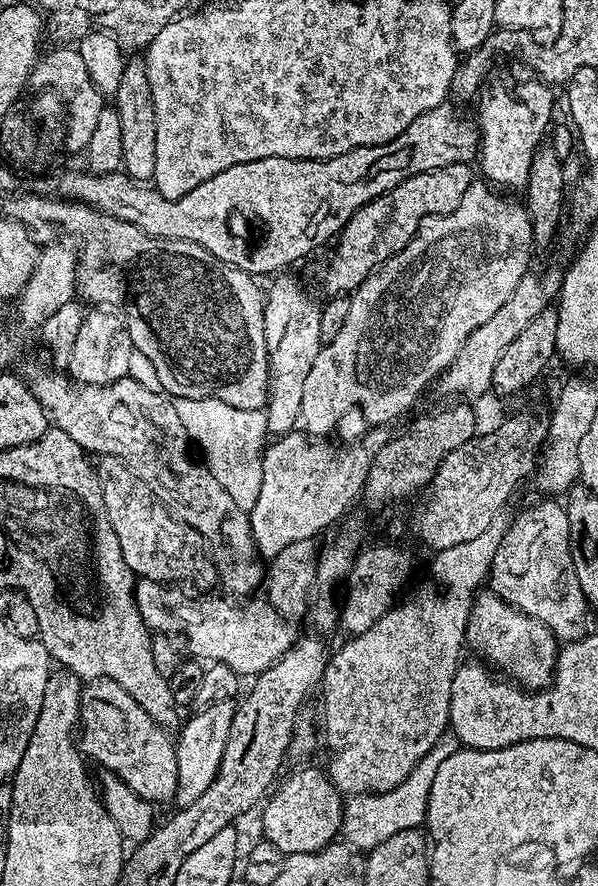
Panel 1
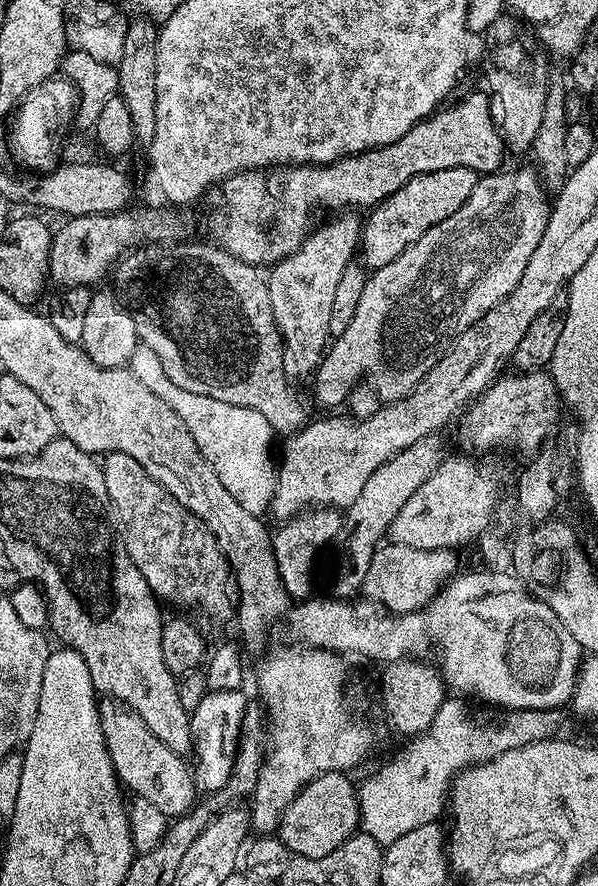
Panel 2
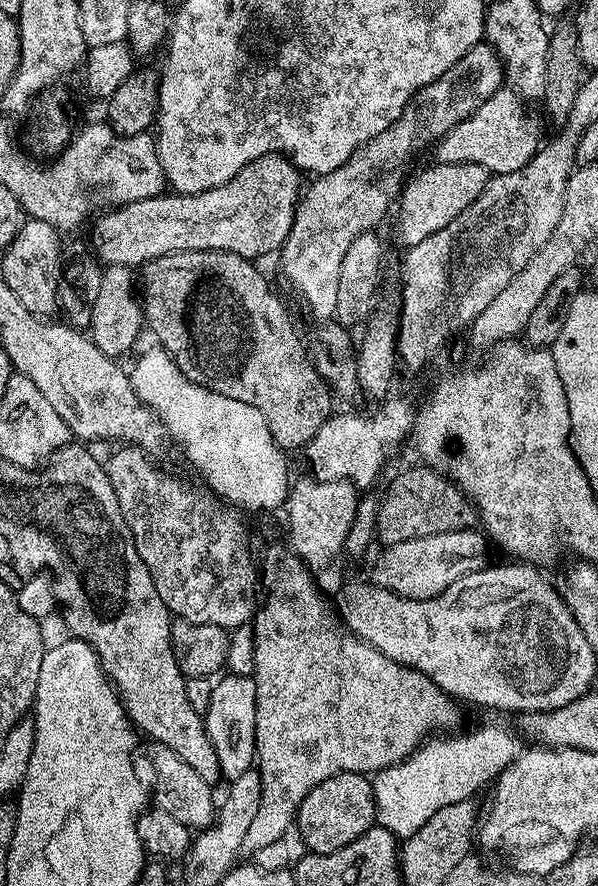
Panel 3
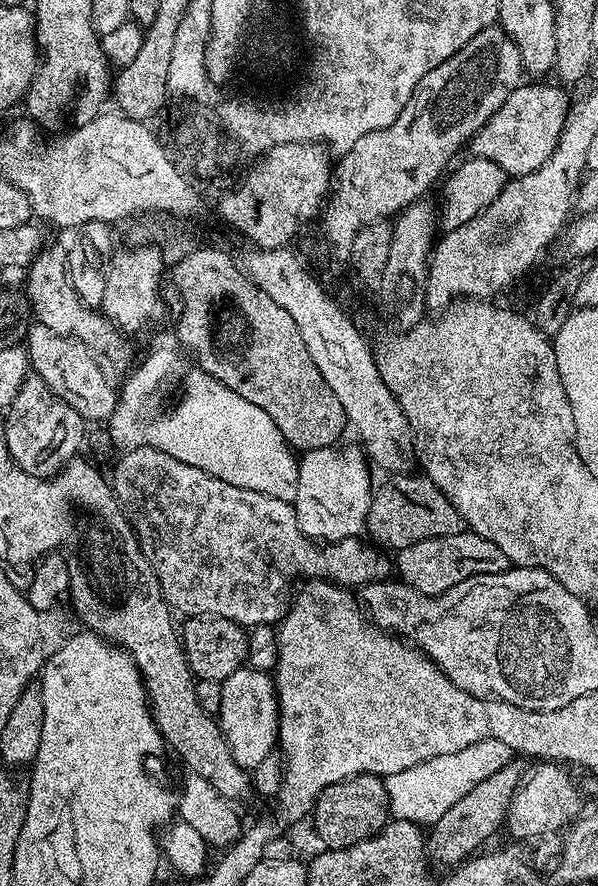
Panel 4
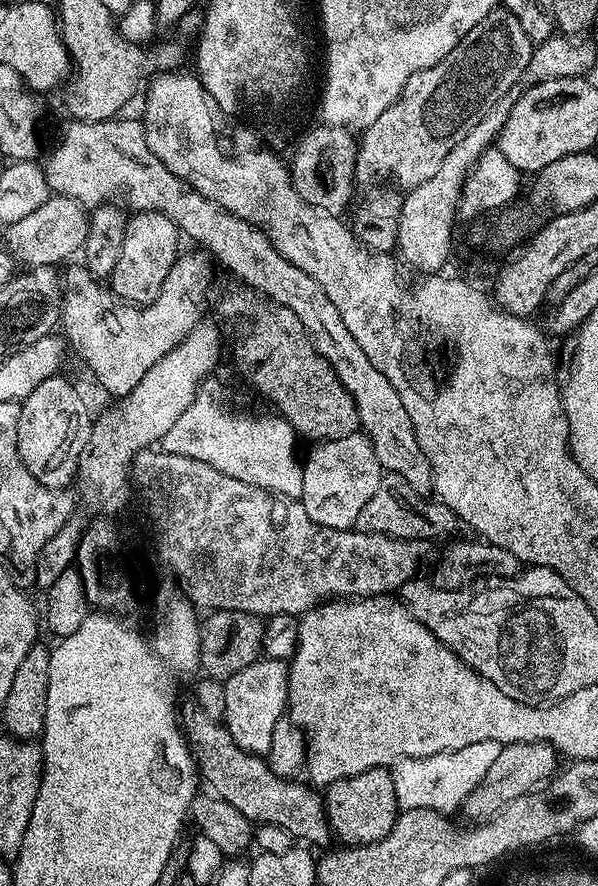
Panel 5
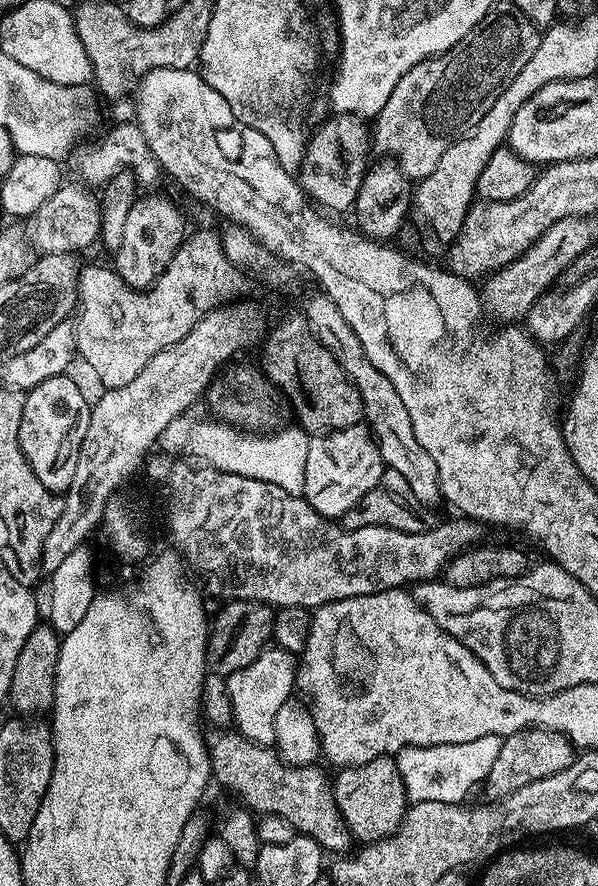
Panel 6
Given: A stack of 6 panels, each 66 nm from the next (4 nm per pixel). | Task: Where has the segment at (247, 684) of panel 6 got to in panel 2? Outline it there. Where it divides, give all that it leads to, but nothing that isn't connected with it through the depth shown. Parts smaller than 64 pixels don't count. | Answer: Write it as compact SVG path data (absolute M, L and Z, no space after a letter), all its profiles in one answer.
M240 688L230 690L207 691L190 715L192 718L192 747L194 760L194 779L201 793L216 792L225 787L236 761L236 751L240 745L240 731L244 721L244 712L250 707L244 701Z

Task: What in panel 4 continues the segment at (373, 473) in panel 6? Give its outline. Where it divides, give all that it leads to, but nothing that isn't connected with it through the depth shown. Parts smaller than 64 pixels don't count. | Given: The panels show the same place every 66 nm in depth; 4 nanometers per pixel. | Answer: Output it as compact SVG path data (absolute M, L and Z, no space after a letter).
M357 445L319 448L301 455L297 465L296 490L292 499L299 528L308 537L325 543L342 541L361 535L366 525L367 512L371 503L374 483L370 478L371 465L364 450Z

